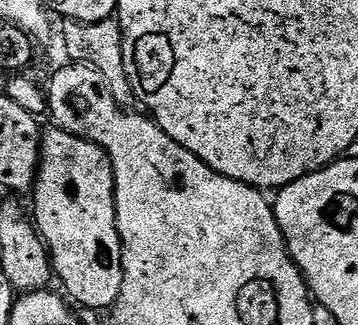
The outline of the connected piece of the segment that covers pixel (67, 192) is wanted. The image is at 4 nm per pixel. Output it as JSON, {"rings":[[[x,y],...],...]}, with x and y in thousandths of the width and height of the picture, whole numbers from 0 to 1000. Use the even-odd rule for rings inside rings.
{"rings":[[[128,391],[87,612],[89,674],[134,763],[145,834],[182,883],[179,908],[207,938],[313,951],[332,917],[344,818],[321,658],[321,548],[304,477],[257,431]]]}

